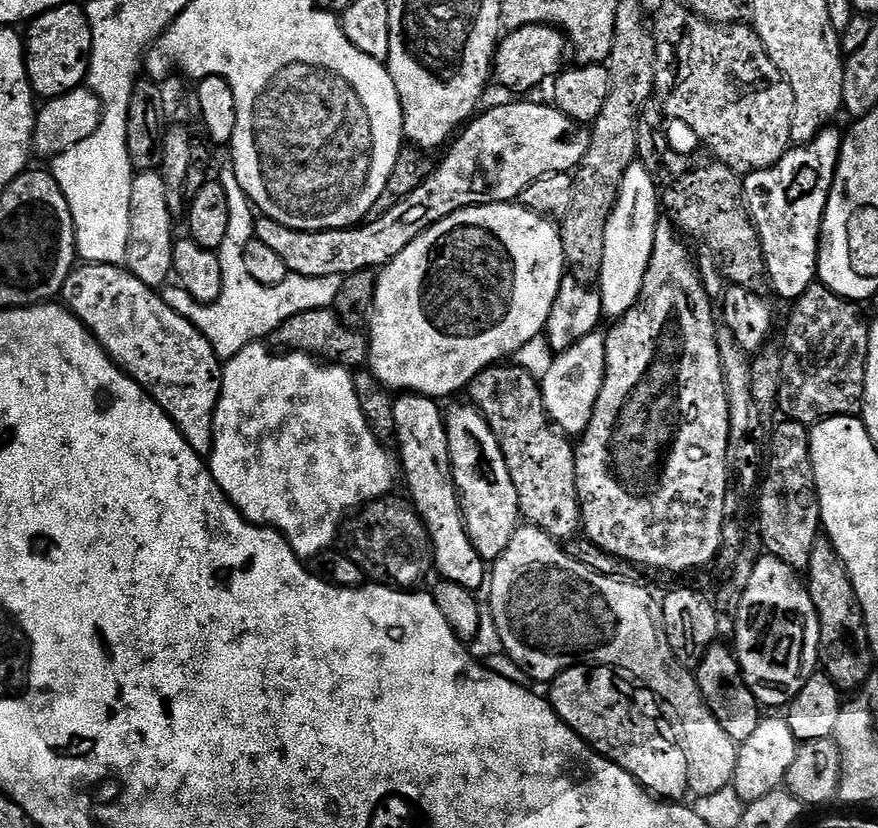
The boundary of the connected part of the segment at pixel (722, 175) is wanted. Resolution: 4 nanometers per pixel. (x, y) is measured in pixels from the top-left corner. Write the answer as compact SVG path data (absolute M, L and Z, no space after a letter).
M711 163L705 168L693 167L683 178L667 185L662 196L663 207L668 207L676 215L675 223L685 237L693 236L706 251L712 252L713 258L720 263L718 268L723 279L729 285L759 289L759 284L763 285L766 280L764 251L756 227L752 225L752 217L748 214L748 206L744 202L741 173L722 163Z

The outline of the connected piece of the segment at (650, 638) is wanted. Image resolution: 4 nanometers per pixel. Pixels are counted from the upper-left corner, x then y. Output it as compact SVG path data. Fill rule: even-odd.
M531 526L517 528L514 538L510 538L510 546L506 546L506 554L499 556L491 565L490 588L491 584L492 620L496 623L500 644L526 675L551 682L558 673L573 668L575 664L615 666L621 673L627 674L633 681L654 693L657 700L666 705L667 711L676 715L676 720L684 731L682 743L688 763L689 793L697 798L715 794L731 785L738 746L732 741L730 734L726 734L726 730L718 726L718 718L714 718L698 690L695 675L674 658L670 642L666 638L661 605L646 589L639 588L636 582L603 576L582 566L582 562L574 562L574 558L565 554L557 541L541 528Z

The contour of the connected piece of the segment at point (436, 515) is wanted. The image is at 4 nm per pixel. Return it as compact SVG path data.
M400 394L395 397L394 400L394 422L396 423L396 434L394 437L395 443L400 443L400 456L398 452L398 464L402 469L403 475L404 472L408 475L408 492L407 495L410 497L412 505L416 507L416 513L420 515L422 518L422 522L426 526L426 530L428 531L428 537L430 538L430 542L432 543L432 563L434 565L435 571L440 571L439 574L443 579L449 580L450 582L454 582L458 586L462 586L466 590L470 590L474 593L479 593L481 591L480 587L485 587L486 584L486 561L481 558L478 554L478 550L474 550L474 546L470 542L470 534L466 530L466 526L464 525L464 512L460 508L460 497L456 495L456 483L454 482L454 478L452 477L452 459L450 458L450 450L448 449L448 429L446 427L446 416L442 411L440 412L440 408L435 399L430 396L418 396L415 394Z

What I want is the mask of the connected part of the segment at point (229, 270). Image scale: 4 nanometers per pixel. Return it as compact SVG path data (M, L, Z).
M224 166L218 173L218 179L222 190L226 190L226 202L230 206L230 230L226 230L224 244L218 249L224 283L222 294L212 304L199 304L179 286L165 287L162 295L178 315L189 320L208 339L216 357L226 362L237 356L247 344L271 337L286 318L294 318L294 314L315 308L332 308L338 298L341 277L310 278L290 274L272 288L262 286L262 282L254 282L246 270L244 257L246 246L254 238L254 205L242 186L238 186L238 178L231 166Z

